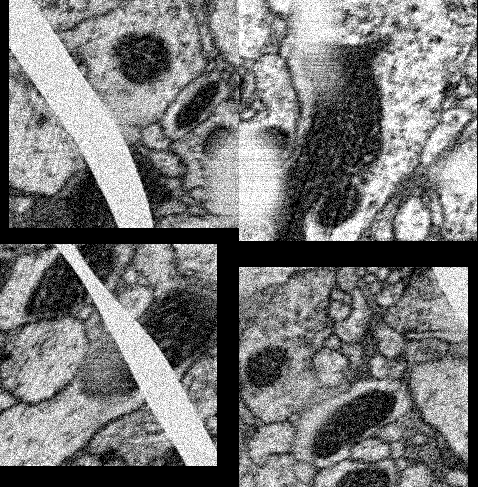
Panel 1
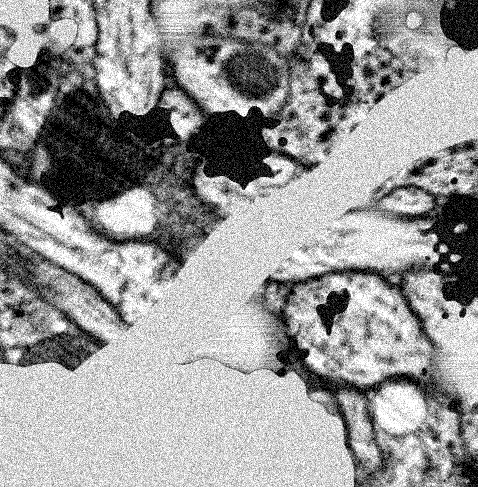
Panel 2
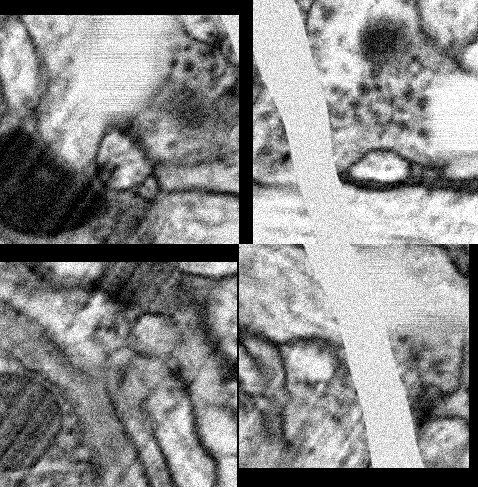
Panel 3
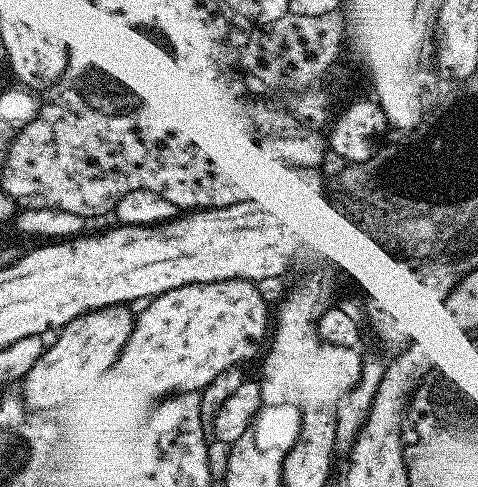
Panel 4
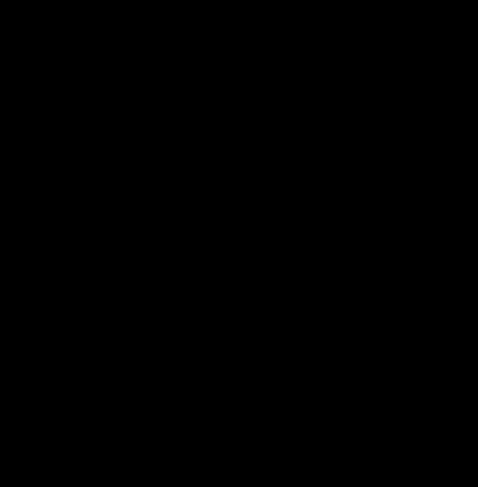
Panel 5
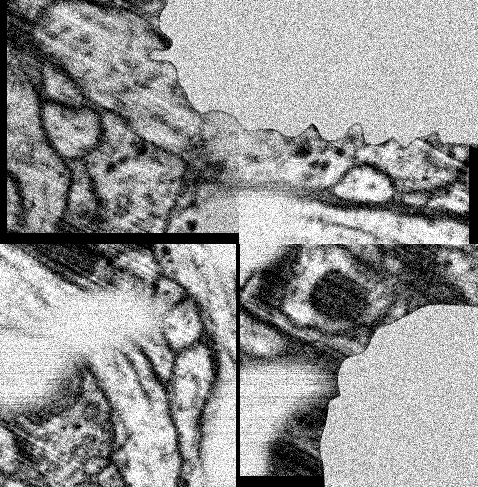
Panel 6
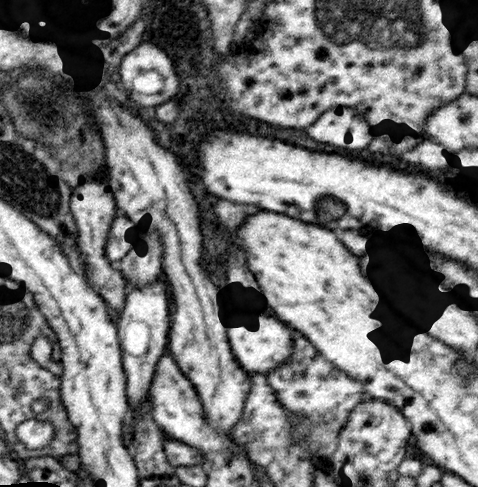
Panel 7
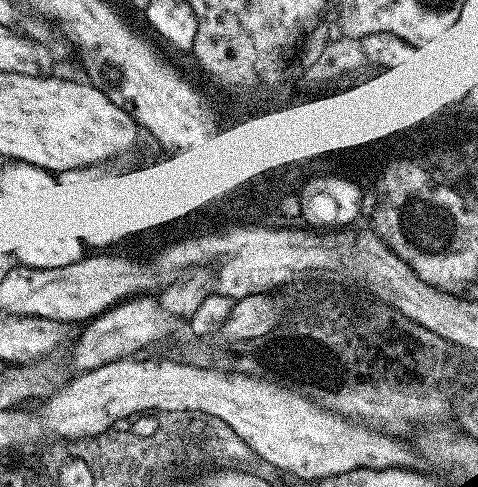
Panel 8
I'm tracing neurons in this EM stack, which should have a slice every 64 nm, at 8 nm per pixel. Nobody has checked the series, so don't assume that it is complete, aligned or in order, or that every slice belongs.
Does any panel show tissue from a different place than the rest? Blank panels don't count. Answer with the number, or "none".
1

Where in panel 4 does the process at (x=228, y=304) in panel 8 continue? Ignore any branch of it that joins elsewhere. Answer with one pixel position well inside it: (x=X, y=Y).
(x=336, y=328)

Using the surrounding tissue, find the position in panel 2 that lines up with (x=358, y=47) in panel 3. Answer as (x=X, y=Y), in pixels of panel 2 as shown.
(x=363, y=29)

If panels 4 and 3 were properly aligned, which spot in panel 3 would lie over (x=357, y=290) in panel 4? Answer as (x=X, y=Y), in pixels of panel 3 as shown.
(x=119, y=295)

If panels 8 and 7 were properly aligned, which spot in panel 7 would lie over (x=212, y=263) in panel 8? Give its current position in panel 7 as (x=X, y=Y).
(x=163, y=208)

